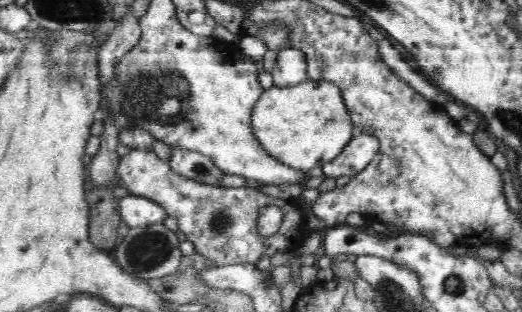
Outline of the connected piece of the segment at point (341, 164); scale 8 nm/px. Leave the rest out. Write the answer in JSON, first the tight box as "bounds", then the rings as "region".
{"bounds":[323,132,380,179],"region":[[[356,132],[341,154],[323,164],[323,175],[329,179],[355,176],[369,166],[379,150],[380,143],[375,136]]]}

